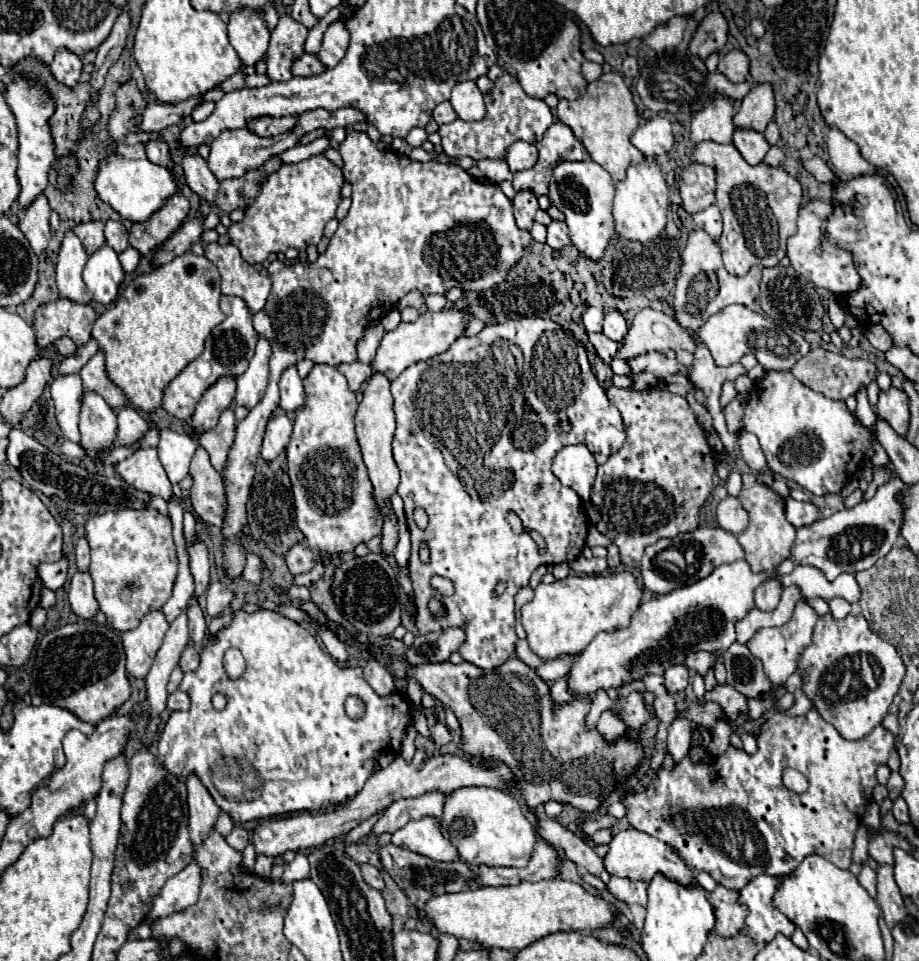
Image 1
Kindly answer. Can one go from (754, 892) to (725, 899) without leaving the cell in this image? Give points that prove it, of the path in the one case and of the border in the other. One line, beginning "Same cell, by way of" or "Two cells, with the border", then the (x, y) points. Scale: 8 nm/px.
Two cells, with the border (739, 892), (738, 902), (740, 904), (743, 904), (747, 911), (747, 916), (745, 917), (745, 929)

